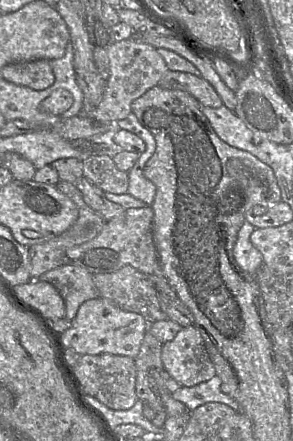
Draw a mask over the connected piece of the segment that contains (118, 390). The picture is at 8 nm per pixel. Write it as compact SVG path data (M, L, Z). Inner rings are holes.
M97 354L81 355L73 366L73 372L84 394L88 394L113 410L128 410L138 400L135 390L136 369L132 357Z

